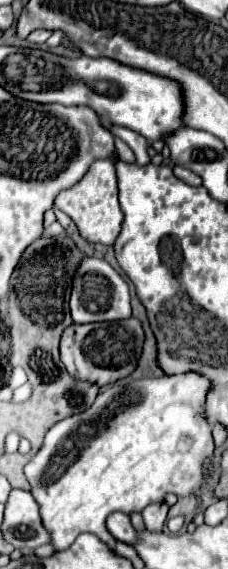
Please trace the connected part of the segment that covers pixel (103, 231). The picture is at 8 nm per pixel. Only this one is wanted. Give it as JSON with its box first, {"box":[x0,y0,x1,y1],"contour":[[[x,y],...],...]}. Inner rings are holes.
{"box":[55,155,123,245],"contour":[[[117,155],[93,161],[93,165],[85,173],[85,177],[79,183],[75,183],[73,187],[69,187],[67,191],[61,191],[55,199],[55,207],[61,209],[63,213],[67,213],[75,221],[75,225],[79,227],[81,235],[91,243],[113,245],[119,231],[121,231],[123,213],[121,213],[119,201],[117,201],[115,161],[117,161]]]}

